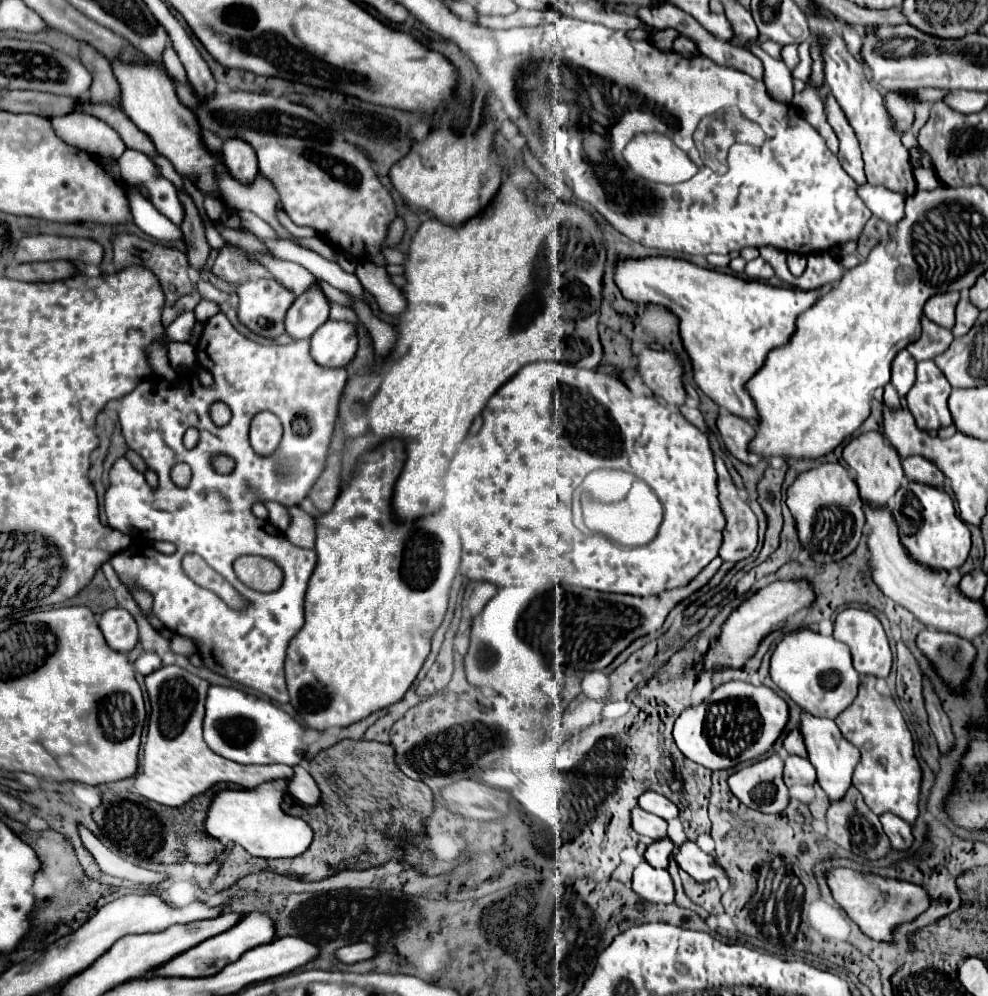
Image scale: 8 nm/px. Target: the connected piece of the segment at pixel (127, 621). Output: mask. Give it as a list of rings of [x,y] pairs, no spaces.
[[[112,608],[104,612],[98,624],[110,648],[118,652],[130,652],[136,646],[138,626],[136,626],[136,620],[130,616],[130,612],[122,608]]]

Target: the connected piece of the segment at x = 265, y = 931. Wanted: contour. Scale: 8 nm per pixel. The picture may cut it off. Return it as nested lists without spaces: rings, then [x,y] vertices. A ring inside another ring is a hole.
[[[250,912],[242,916],[242,924],[236,924],[234,928],[230,928],[230,932],[222,932],[218,936],[212,936],[210,940],[204,940],[202,944],[186,950],[184,954],[180,954],[178,958],[170,960],[168,964],[164,964],[162,968],[158,968],[156,972],[152,972],[152,976],[162,974],[162,976],[184,976],[184,978],[200,978],[200,976],[214,976],[218,974],[226,964],[236,962],[244,952],[268,944],[276,938],[276,928],[274,922],[270,920],[270,916],[262,914],[262,912]]]

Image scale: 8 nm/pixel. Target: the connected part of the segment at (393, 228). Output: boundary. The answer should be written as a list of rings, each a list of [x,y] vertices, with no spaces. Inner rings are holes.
[[[398,216],[398,218],[390,224],[390,234],[388,234],[386,244],[388,244],[388,246],[396,246],[396,244],[402,240],[404,232],[406,232],[406,222],[404,222],[404,218]]]

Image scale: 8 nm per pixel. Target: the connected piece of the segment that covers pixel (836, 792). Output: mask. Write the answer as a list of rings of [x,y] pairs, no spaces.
[[[804,712],[802,714],[800,730],[804,734],[804,742],[806,742],[806,748],[808,748],[808,760],[814,764],[814,768],[818,772],[818,784],[820,784],[820,788],[826,792],[826,796],[830,798],[830,802],[842,800],[842,796],[852,786],[850,780],[852,780],[854,768],[858,764],[858,748],[854,748],[840,734],[838,726],[830,718],[818,718],[818,716],[810,716],[808,712]]]

